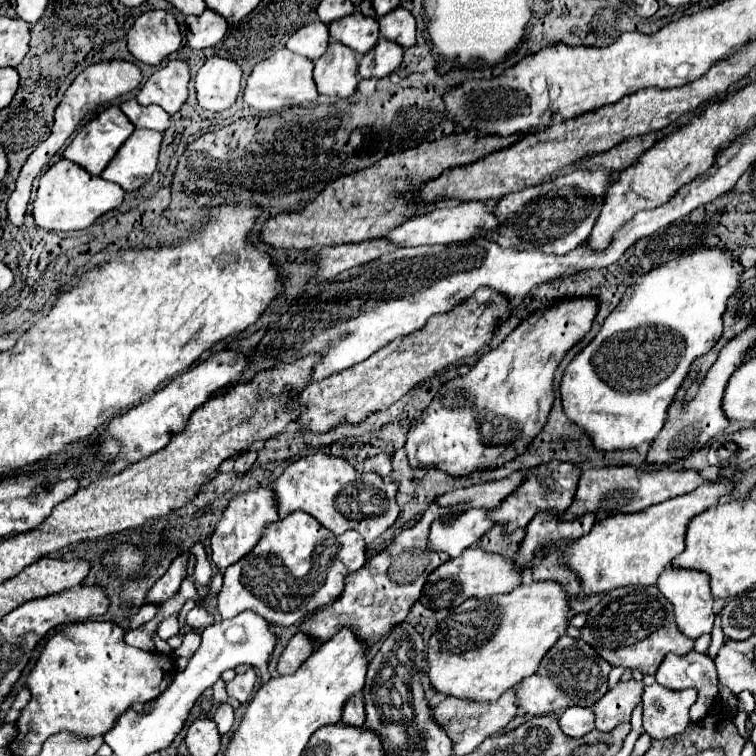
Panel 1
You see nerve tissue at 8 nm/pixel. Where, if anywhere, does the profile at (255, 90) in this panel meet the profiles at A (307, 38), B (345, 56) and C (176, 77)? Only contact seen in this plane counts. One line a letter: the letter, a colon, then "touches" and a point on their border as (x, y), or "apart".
A: touches (299, 54)
B: touches (313, 79)
C: apart

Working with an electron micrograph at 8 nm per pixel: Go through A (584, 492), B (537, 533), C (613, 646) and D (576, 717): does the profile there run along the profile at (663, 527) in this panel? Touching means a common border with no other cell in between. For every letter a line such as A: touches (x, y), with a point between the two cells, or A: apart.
A: touches (653, 504)
B: touches (583, 535)
C: touches (631, 585)
D: apart

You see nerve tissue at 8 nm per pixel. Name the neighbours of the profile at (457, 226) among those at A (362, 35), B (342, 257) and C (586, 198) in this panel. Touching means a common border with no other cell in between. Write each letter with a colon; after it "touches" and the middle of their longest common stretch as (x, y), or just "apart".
A: apart
B: touches (391, 241)
C: touches (498, 223)

